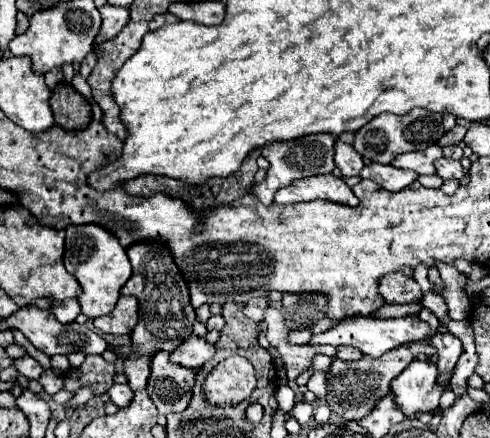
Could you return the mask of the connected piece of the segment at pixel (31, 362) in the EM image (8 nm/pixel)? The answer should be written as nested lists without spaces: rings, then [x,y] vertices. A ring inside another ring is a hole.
[[[24,356],[24,358],[20,358],[20,360],[14,360],[12,366],[14,366],[22,376],[34,378],[34,380],[44,372],[44,368],[42,368],[32,356]]]

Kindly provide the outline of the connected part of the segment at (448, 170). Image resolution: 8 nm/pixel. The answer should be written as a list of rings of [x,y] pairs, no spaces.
[[[440,158],[440,160],[436,160],[436,170],[438,170],[438,174],[440,174],[444,180],[450,180],[450,178],[462,180],[462,178],[464,178],[464,168],[462,168],[462,164],[456,162],[456,160]]]

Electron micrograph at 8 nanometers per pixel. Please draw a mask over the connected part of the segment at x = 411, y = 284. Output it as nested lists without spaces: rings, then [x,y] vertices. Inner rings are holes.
[[[402,272],[382,276],[378,290],[388,304],[410,304],[422,296],[422,290],[416,280],[404,276]]]

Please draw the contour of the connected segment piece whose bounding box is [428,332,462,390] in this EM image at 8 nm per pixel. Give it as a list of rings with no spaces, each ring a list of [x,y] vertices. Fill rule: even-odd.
[[[438,332],[432,338],[428,338],[428,344],[436,350],[438,356],[438,384],[444,390],[450,390],[452,368],[456,366],[462,354],[462,342],[450,332]]]

